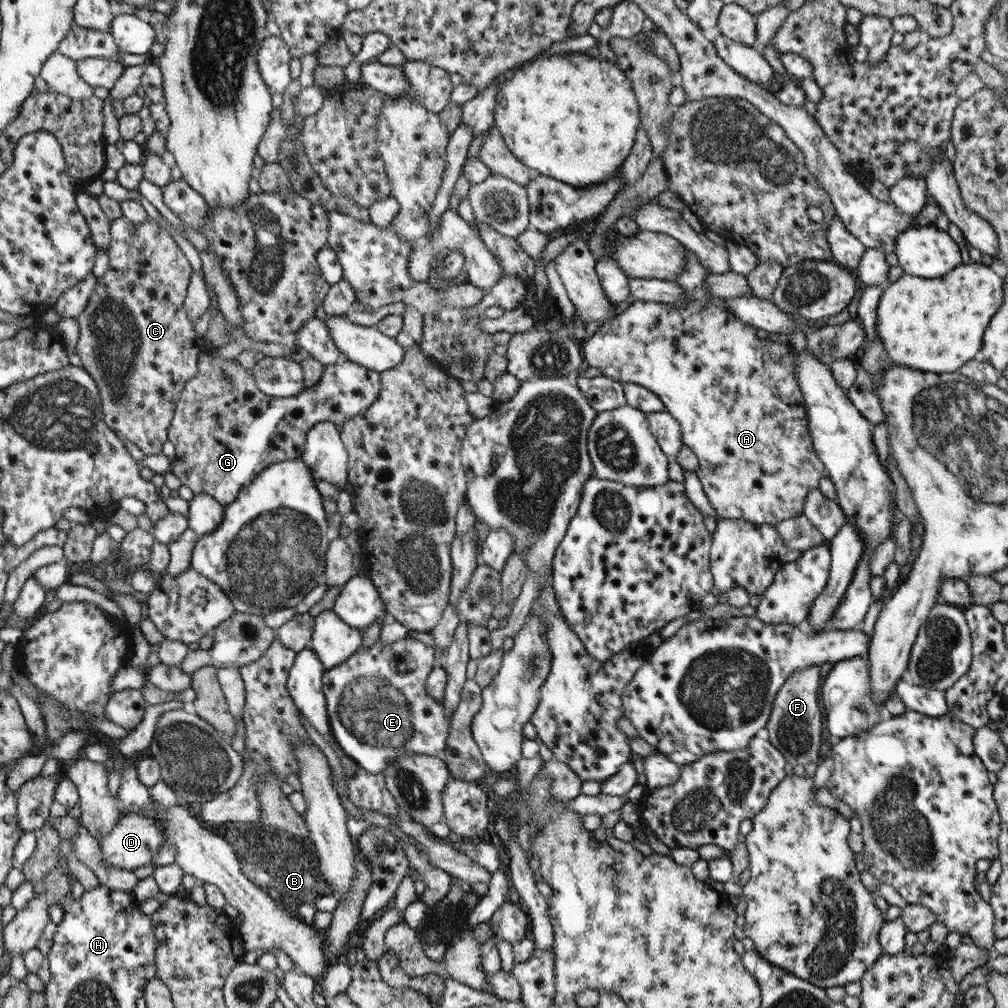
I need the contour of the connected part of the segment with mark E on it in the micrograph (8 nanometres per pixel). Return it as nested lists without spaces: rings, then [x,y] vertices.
[[[408,636],[391,644],[378,640],[372,646],[361,646],[343,663],[325,671],[323,691],[326,693],[331,735],[360,767],[376,774],[382,773],[397,756],[404,754],[442,757],[452,731],[452,720],[443,702],[430,696],[426,687],[428,675],[435,667],[435,649],[418,637]]]

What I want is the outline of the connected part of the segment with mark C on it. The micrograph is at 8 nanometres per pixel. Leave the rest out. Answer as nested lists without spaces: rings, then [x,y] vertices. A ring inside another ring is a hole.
[[[120,217],[111,221],[110,234],[108,270],[97,280],[86,308],[76,318],[80,335],[75,354],[95,380],[98,392],[104,392],[104,412],[108,412],[110,427],[133,442],[144,455],[160,455],[162,445],[170,439],[169,427],[184,386],[198,371],[200,348],[182,305],[193,271],[170,232],[154,220],[146,219],[136,225]]]

